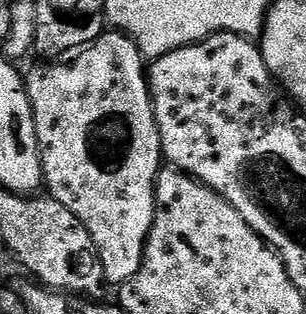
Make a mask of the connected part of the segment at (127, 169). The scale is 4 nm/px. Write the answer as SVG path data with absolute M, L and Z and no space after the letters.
M113 29L103 33L95 43L90 43L88 46L81 48L69 61L42 61L39 64L39 67L31 69L30 75L28 71L24 82L32 105L32 117L36 125L36 137L38 138L38 148L42 158L42 177L45 190L50 190L47 191L49 198L60 201L61 205L64 205L69 212L74 213L80 219L84 228L88 229L88 233L92 235L92 241L95 242L100 263L103 266L105 282L110 285L112 283L121 285L132 277L136 277L136 273L144 261L144 249L154 220L154 183L158 179L158 172L164 166L162 142L156 125L156 113L152 105L152 97L150 96L147 64L142 58L136 41L132 41L124 32Z

